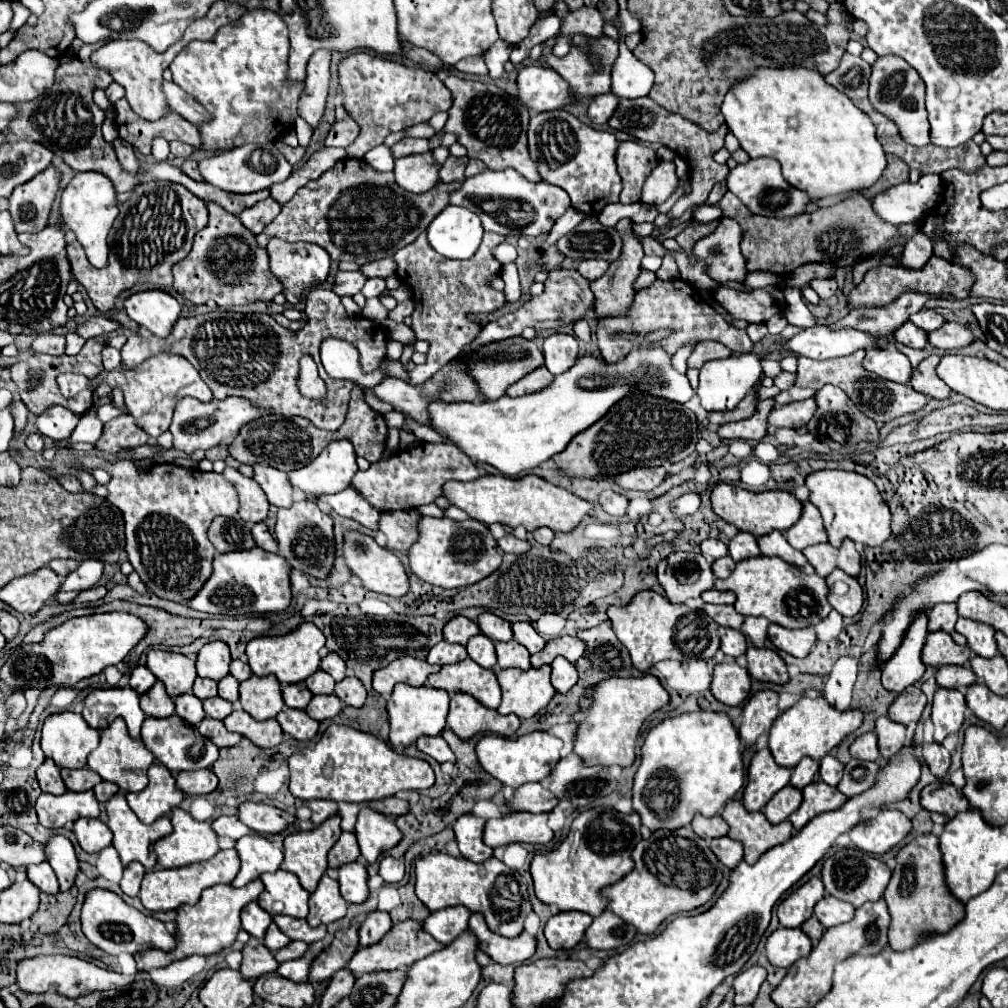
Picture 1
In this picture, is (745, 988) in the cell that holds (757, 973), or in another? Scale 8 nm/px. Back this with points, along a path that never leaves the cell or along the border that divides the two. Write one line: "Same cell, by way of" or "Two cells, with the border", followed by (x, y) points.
Same cell, by way of (747, 977)

